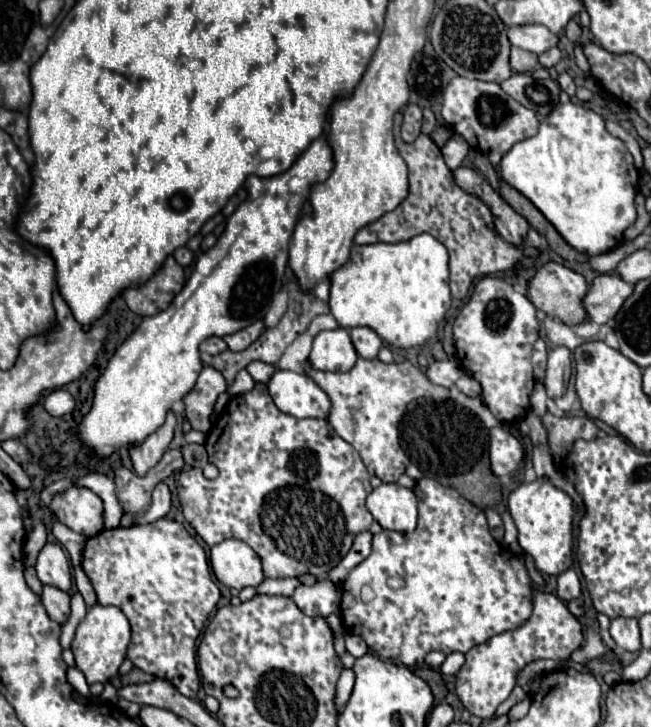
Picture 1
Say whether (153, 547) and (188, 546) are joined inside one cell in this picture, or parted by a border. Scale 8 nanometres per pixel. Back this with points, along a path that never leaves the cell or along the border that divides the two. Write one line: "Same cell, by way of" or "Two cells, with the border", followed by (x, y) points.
Same cell, by way of (171, 541)

